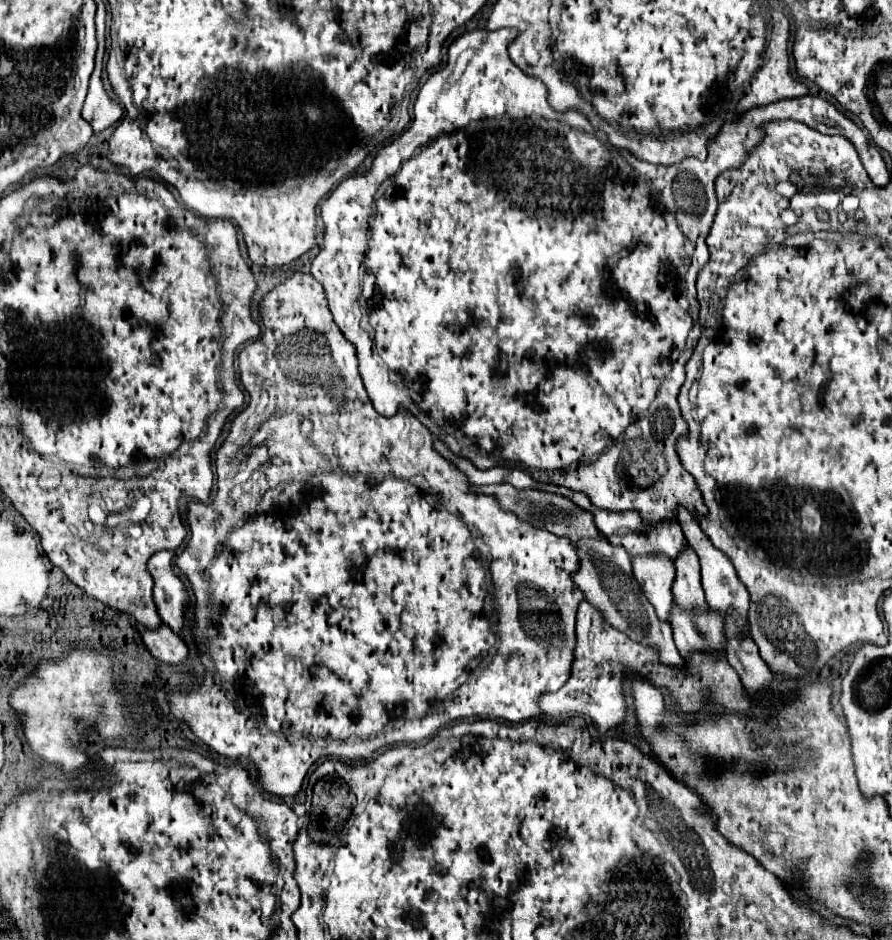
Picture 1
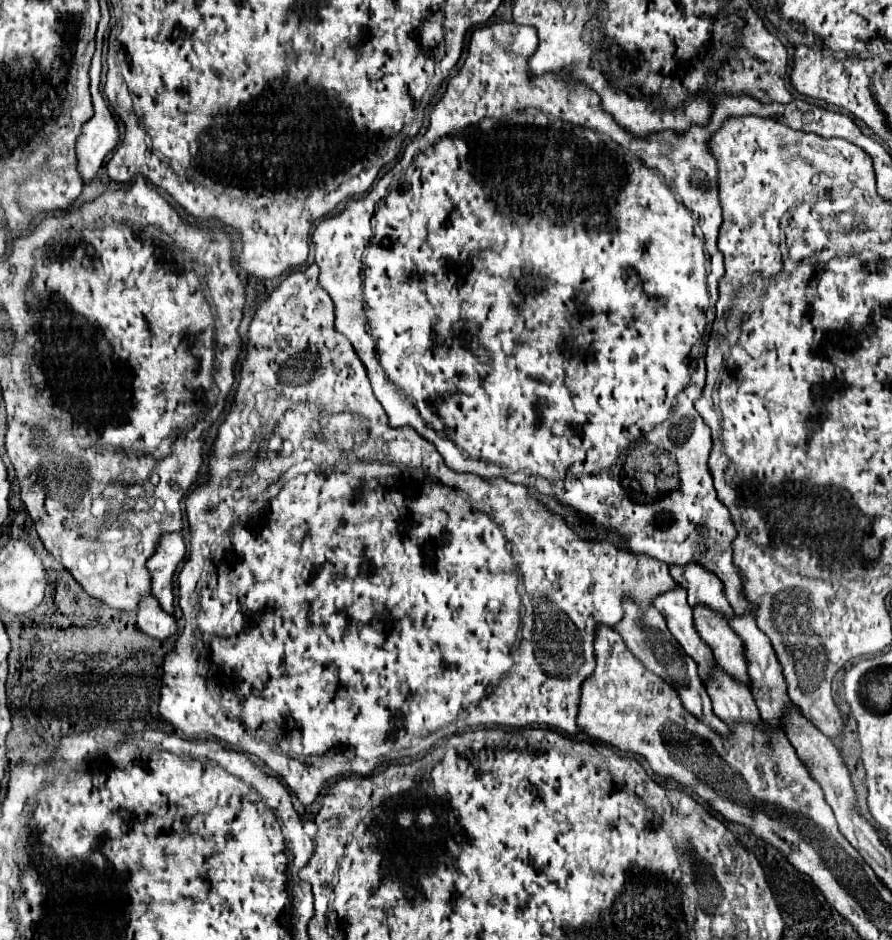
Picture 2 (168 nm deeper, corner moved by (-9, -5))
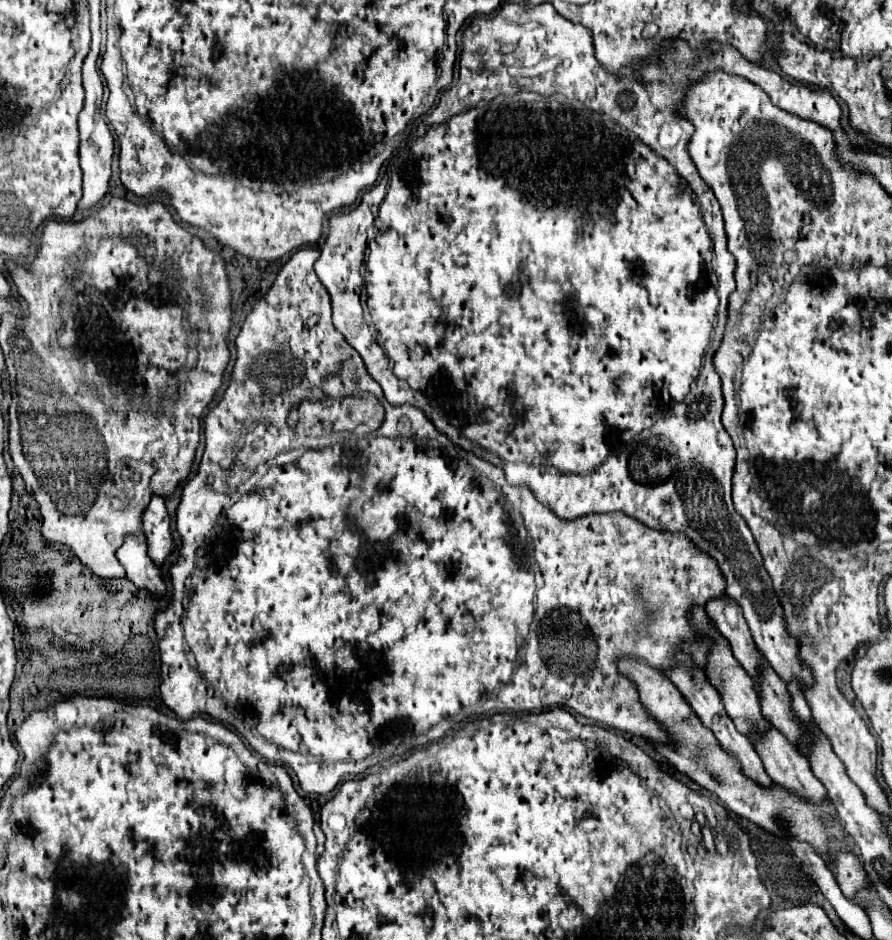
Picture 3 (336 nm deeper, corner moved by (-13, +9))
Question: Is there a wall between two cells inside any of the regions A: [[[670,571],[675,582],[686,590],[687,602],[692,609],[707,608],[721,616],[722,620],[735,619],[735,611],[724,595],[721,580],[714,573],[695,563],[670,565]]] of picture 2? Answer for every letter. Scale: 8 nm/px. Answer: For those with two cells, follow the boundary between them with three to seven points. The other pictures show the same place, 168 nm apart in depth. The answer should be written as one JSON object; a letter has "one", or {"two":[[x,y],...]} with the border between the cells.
{"A":"one"}

